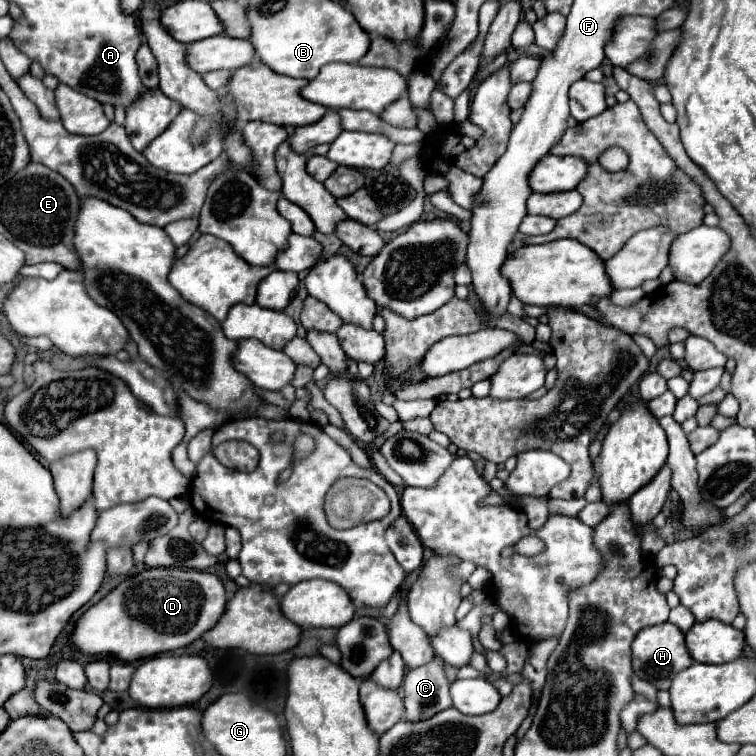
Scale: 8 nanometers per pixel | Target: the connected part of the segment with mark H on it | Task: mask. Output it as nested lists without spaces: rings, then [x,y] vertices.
[[[662,622],[656,626],[648,626],[642,632],[636,634],[632,642],[632,668],[634,674],[638,674],[642,680],[654,684],[658,690],[668,690],[670,680],[684,668],[692,666],[694,660],[688,654],[686,642],[684,642],[684,632],[680,632],[678,626],[672,622]]]

